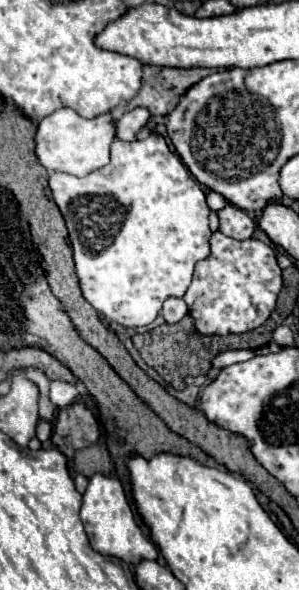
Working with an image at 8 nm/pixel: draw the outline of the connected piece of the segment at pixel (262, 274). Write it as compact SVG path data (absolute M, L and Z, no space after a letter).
M214 232L210 238L210 256L200 260L194 268L192 284L188 286L184 300L190 308L190 316L196 320L198 334L242 334L262 326L276 306L276 298L282 288L282 270L276 262L274 250L262 240L234 240L222 232Z

